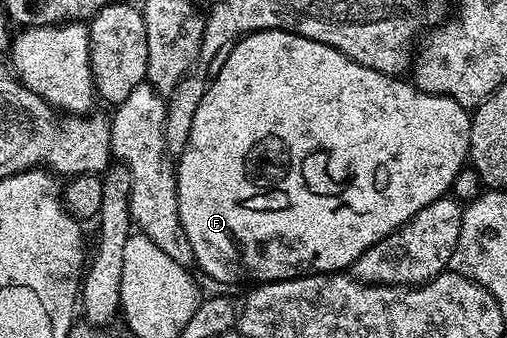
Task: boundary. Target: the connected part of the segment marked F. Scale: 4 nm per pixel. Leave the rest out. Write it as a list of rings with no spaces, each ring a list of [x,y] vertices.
[[[254,31],[250,35],[244,35],[229,48],[226,60],[222,63],[222,69],[218,76],[209,80],[204,97],[196,109],[196,117],[192,121],[192,133],[190,141],[186,148],[182,150],[181,158],[176,163],[176,174],[178,177],[178,212],[182,221],[182,231],[186,233],[186,239],[193,247],[194,260],[197,264],[202,263],[203,271],[211,275],[218,283],[238,283],[241,279],[254,279],[258,283],[274,283],[277,279],[297,279],[300,275],[309,275],[311,273],[342,273],[347,269],[353,268],[360,256],[362,256],[369,247],[376,245],[388,233],[392,233],[400,225],[404,225],[417,213],[419,207],[432,205],[432,201],[443,198],[453,188],[456,177],[467,166],[468,156],[470,154],[470,121],[471,112],[467,108],[461,107],[455,99],[450,99],[446,95],[433,95],[424,93],[421,89],[414,86],[413,82],[405,78],[395,77],[393,75],[379,75],[376,69],[368,69],[356,61],[352,61],[344,53],[340,53],[336,48],[324,45],[320,41],[312,41],[308,37],[300,37],[296,33],[287,31]]]

